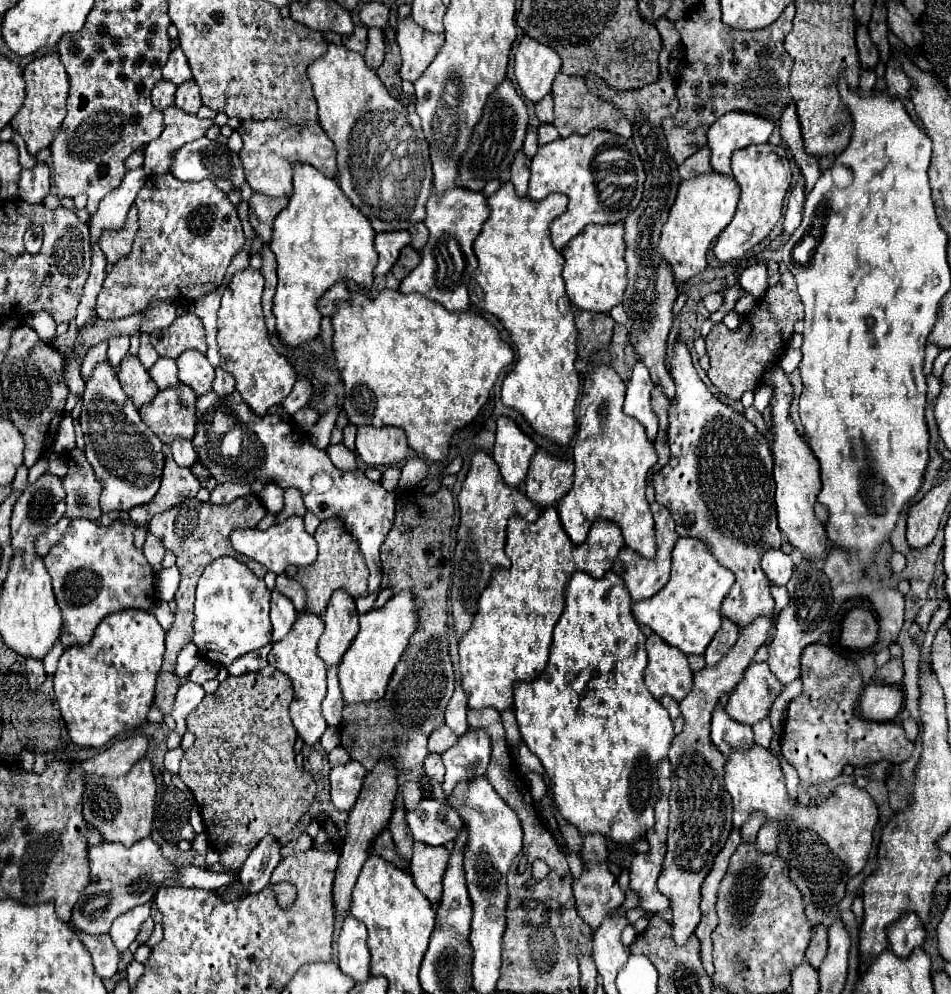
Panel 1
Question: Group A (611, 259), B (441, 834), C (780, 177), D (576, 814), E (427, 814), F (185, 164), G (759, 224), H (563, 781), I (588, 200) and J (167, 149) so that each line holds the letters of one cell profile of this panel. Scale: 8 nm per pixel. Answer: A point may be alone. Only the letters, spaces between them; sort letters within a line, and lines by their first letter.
A
B E
C G
D H
F
I
J

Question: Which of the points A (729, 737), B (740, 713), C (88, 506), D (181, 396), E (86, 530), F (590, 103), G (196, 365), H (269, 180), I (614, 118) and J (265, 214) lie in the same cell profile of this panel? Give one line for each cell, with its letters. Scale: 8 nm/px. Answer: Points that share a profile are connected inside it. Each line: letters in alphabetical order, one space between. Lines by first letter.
A
B
C
D
E
F I
G
H
J

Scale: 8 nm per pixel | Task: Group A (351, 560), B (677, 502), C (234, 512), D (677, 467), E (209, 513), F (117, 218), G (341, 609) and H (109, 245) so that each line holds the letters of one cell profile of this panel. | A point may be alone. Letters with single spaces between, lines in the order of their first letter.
A
B D
C E
F
G
H

